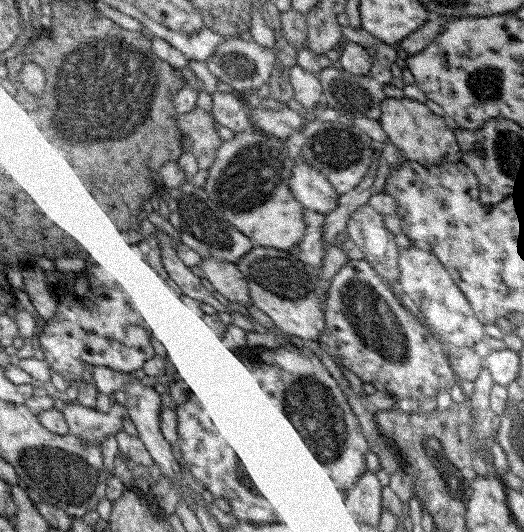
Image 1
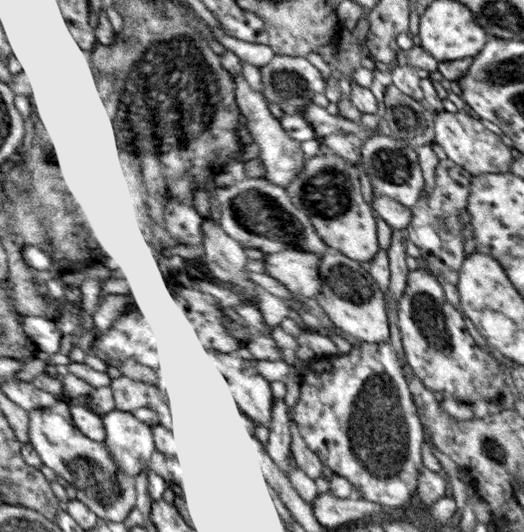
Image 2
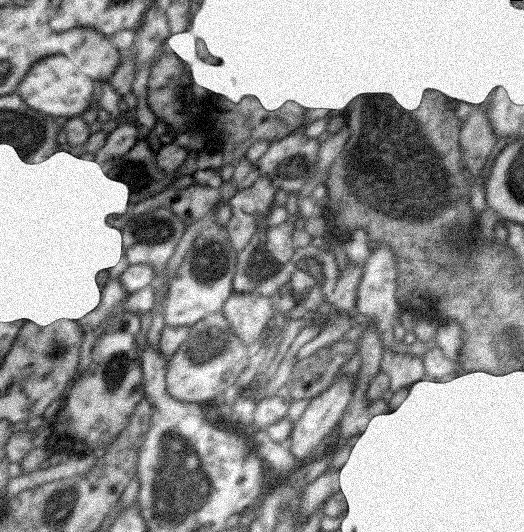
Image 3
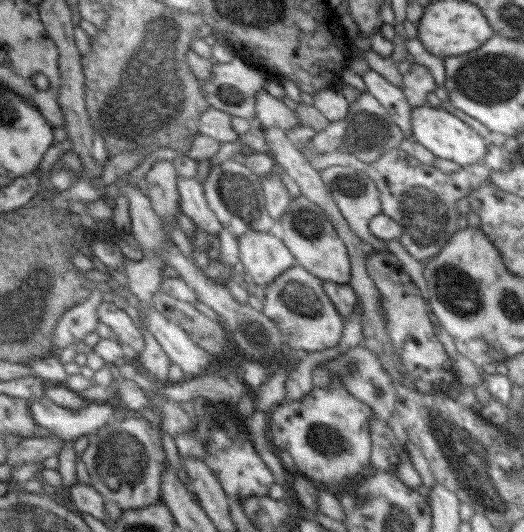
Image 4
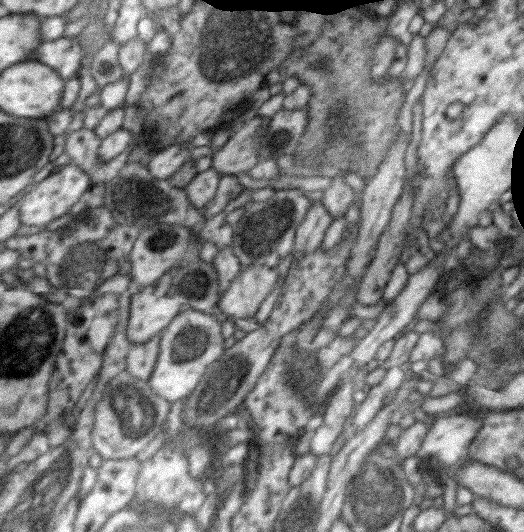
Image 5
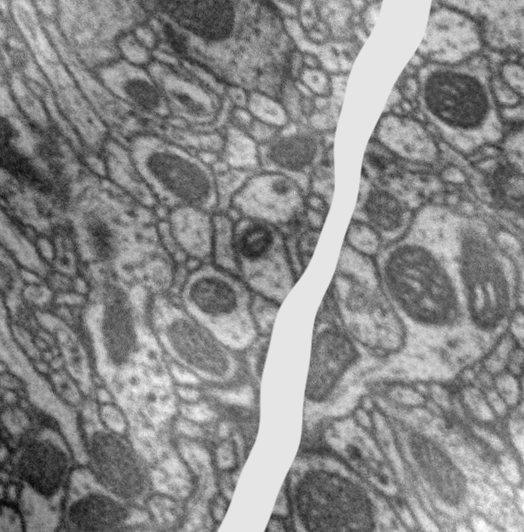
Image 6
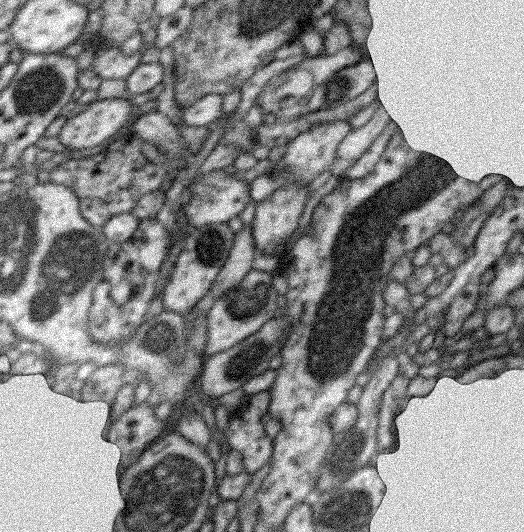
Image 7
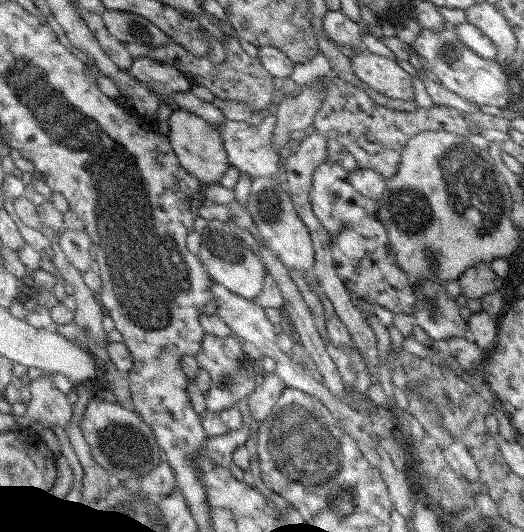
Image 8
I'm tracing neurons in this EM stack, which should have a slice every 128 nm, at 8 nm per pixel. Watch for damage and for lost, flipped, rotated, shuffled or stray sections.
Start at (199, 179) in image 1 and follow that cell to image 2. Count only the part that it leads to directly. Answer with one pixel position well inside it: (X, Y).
(286, 162)

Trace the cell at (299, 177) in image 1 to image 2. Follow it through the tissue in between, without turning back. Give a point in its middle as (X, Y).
(398, 216)

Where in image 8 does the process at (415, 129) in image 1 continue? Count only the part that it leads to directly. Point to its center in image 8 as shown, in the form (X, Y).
(383, 75)

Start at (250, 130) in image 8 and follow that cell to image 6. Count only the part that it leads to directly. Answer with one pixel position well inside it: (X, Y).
(273, 198)

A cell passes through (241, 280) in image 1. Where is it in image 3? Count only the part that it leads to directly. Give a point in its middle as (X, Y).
(249, 315)

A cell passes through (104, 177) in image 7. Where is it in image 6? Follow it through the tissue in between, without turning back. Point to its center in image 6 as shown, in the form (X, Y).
(379, 194)

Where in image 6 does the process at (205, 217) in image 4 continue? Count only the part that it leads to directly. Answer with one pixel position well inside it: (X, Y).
(121, 172)

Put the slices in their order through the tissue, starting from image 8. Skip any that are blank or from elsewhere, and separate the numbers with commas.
8, 7, 6, 5, 4, 3, 2, 1

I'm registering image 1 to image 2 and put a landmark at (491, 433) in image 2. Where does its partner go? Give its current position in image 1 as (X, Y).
(425, 420)

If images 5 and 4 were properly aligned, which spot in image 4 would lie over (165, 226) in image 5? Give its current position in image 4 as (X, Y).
(334, 171)

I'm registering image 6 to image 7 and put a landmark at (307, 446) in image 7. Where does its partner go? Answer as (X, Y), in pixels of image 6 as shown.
(145, 443)

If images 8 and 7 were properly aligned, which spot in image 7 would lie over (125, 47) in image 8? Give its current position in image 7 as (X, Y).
(361, 103)

